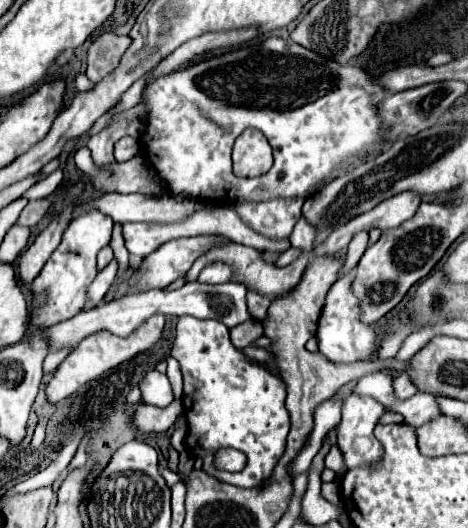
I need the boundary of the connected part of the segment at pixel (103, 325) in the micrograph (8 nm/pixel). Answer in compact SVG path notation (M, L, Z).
M197 281L185 283L181 289L175 291L147 291L147 293L127 293L123 297L113 299L109 305L99 305L93 309L85 309L81 311L81 315L75 315L73 319L53 325L47 329L49 339L51 339L51 347L53 349L61 349L67 345L77 345L79 341L83 341L83 337L107 329L113 335L119 337L127 337L131 335L135 329L139 329L151 315L193 315L197 319L219 319L221 323L225 323L229 329L237 327L239 323L251 319L251 315L247 313L247 303L245 303L245 285L241 283L223 283L223 285L203 285Z

